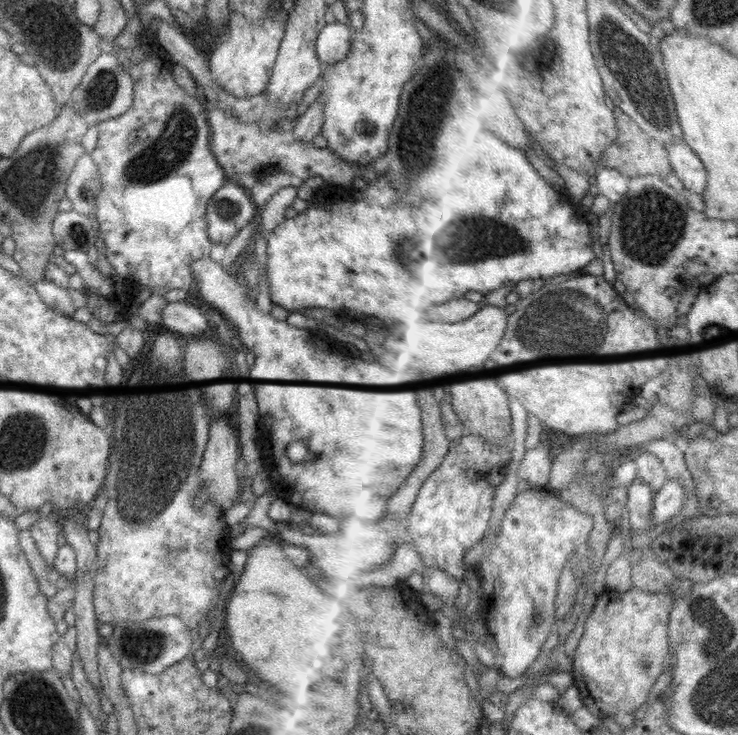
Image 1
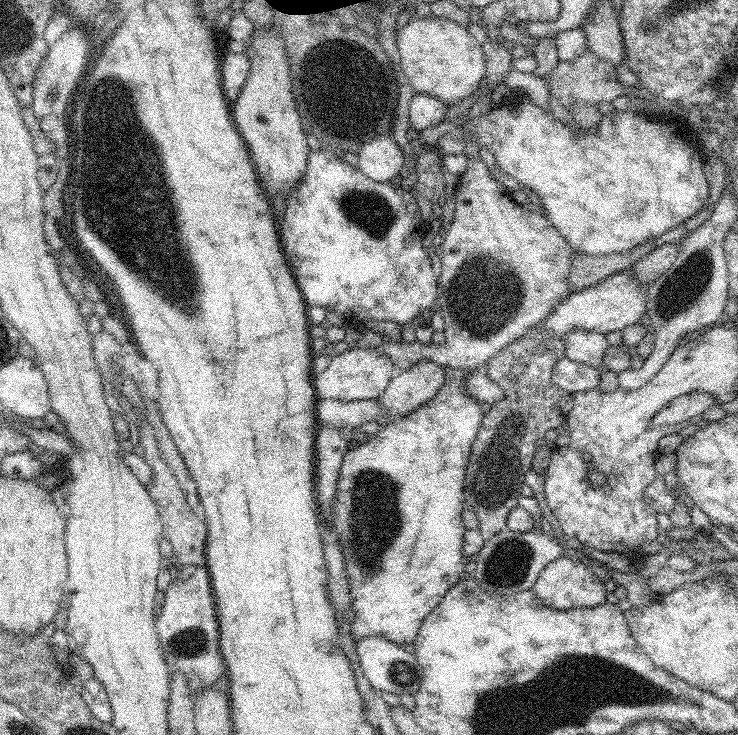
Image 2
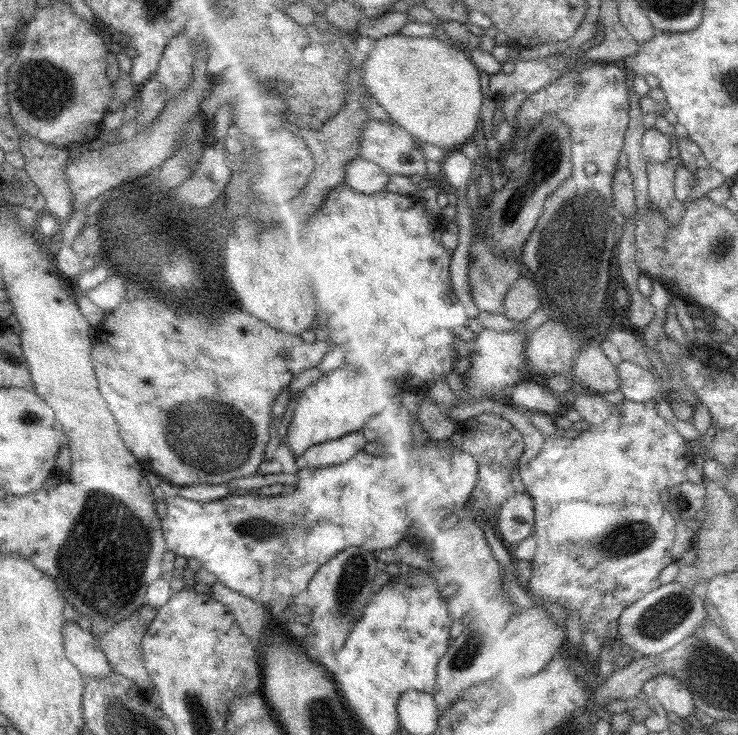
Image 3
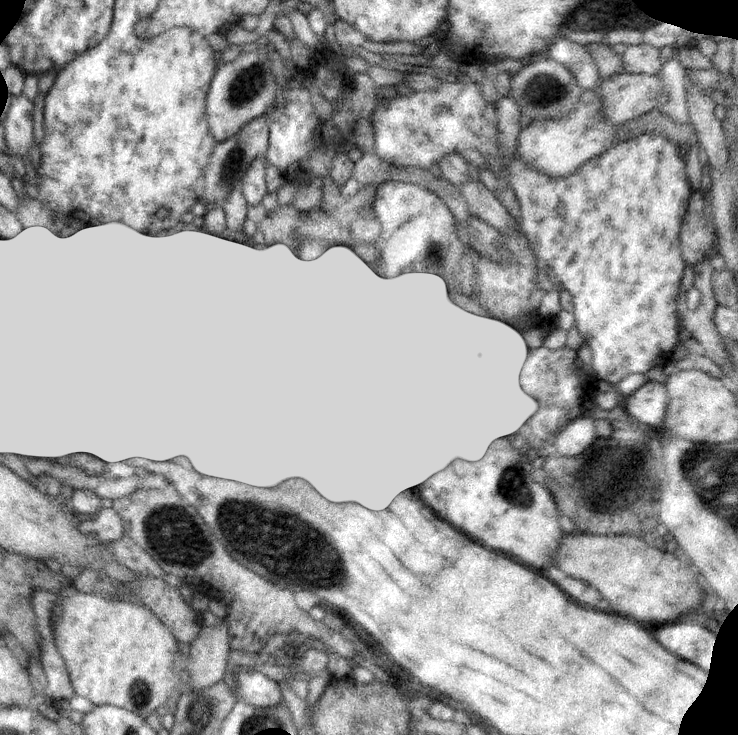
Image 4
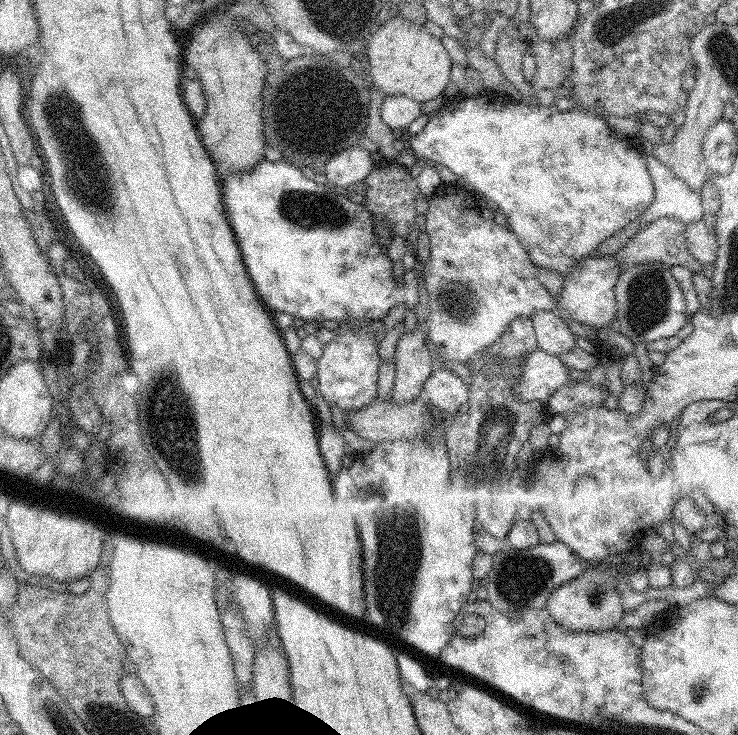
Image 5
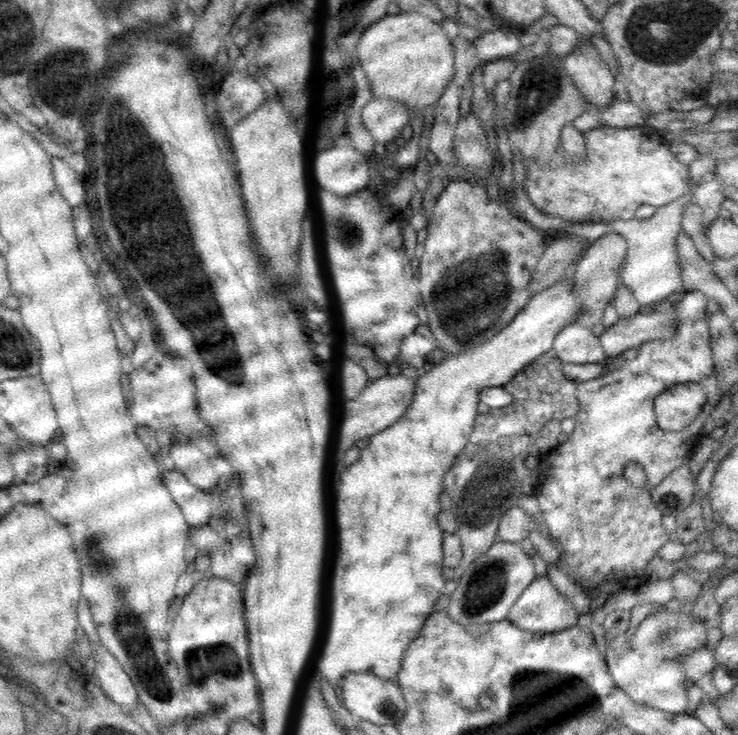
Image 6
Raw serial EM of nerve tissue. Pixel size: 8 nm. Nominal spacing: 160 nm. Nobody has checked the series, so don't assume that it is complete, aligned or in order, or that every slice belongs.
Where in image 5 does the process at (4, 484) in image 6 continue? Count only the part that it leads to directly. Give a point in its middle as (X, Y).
(5, 460)

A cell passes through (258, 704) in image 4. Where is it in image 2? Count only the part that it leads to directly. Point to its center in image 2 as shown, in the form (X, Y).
(20, 388)

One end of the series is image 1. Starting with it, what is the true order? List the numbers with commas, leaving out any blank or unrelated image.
1, 3, 6, 2, 5, 4

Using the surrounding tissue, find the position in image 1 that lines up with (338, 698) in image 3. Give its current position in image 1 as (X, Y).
(419, 46)

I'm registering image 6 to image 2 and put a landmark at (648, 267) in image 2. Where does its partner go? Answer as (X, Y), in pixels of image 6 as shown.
(608, 248)

